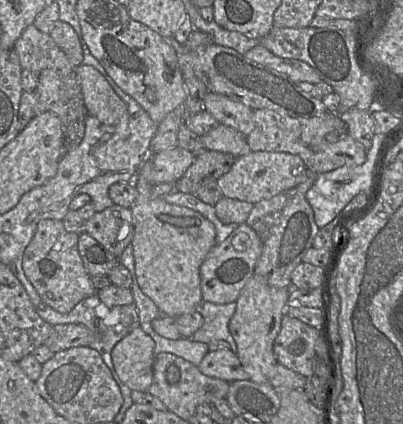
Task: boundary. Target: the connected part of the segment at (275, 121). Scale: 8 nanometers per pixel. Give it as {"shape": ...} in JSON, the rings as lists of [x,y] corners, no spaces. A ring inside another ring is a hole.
{"shape":[[[272,109],[254,110],[247,126],[246,140],[252,152],[285,152],[301,157],[310,173],[320,174],[330,172],[342,166],[361,165],[366,160],[366,149],[364,146],[354,140],[348,133],[334,142],[330,143],[326,140],[326,135],[331,132],[346,132],[346,124],[340,118],[340,114],[325,112],[321,116],[311,118],[292,118],[288,115],[281,114]]]}

